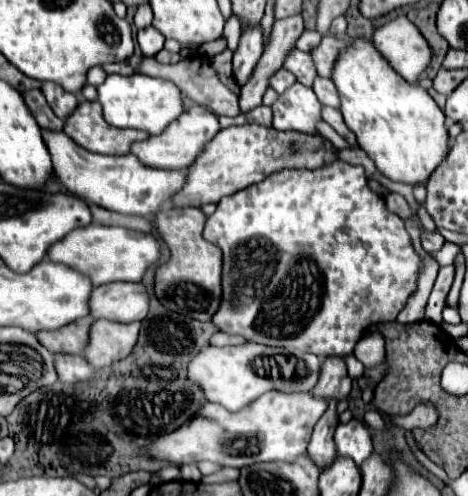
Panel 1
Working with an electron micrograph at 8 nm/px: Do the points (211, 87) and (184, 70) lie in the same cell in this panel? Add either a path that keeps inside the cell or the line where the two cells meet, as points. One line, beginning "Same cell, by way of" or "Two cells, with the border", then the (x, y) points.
Same cell, by way of (197, 80)

